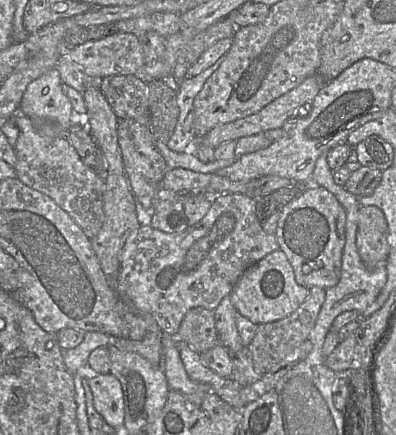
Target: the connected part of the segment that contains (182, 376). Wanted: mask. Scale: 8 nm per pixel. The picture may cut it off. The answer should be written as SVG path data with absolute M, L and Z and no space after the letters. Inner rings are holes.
M164 332L162 339L161 368L165 373L170 390L185 394L212 392L207 386L189 378L181 360L177 337L165 335Z

